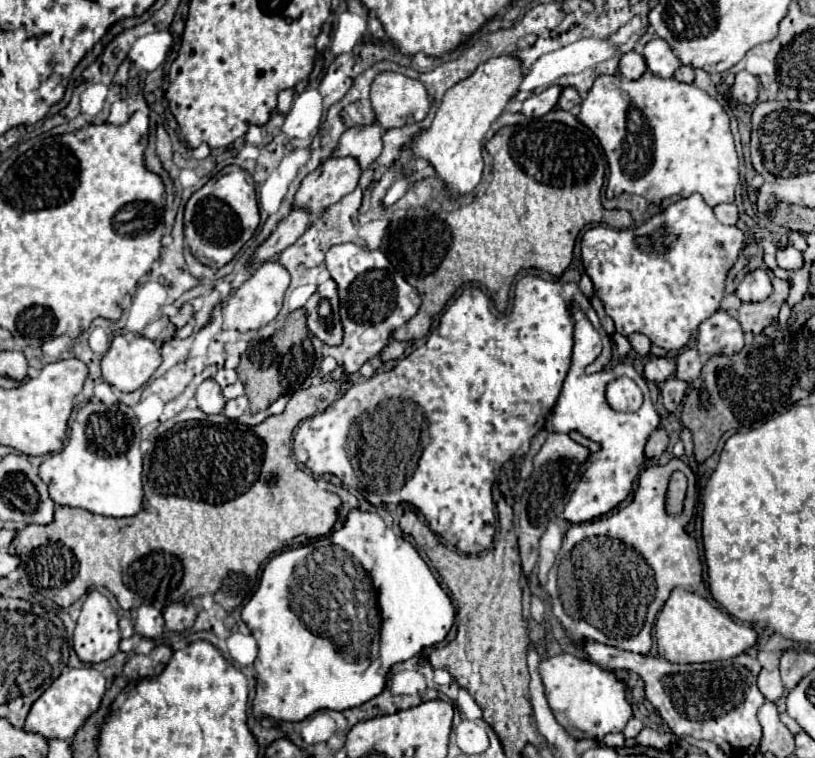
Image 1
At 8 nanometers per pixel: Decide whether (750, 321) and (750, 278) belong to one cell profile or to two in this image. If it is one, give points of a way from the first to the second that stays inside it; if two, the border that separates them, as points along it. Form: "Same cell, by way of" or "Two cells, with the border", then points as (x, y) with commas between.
Two cells, with the border (742, 302), (765, 301), (765, 299), (767, 299), (767, 297), (769, 297), (769, 295), (771, 295), (771, 293), (773, 292), (773, 277)

